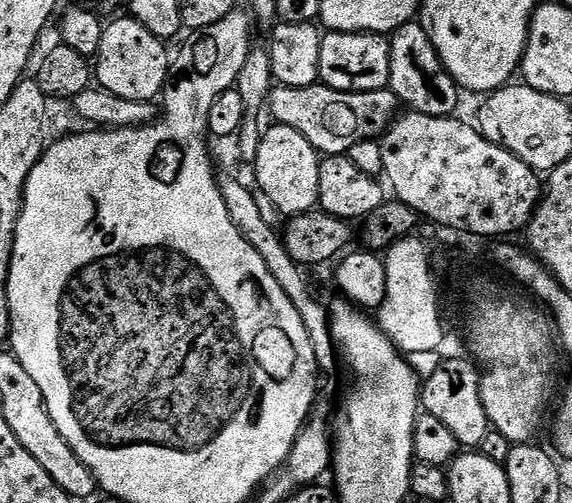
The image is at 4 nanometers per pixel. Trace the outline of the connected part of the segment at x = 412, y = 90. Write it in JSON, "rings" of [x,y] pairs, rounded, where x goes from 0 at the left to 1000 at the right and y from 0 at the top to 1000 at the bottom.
{"rings":[[[720,40],[680,68],[684,181],[696,191],[698,203],[712,219],[740,225],[750,233],[792,233],[802,221],[801,185],[804,171],[795,165],[792,149],[776,133],[769,109],[752,76],[743,48]]]}

